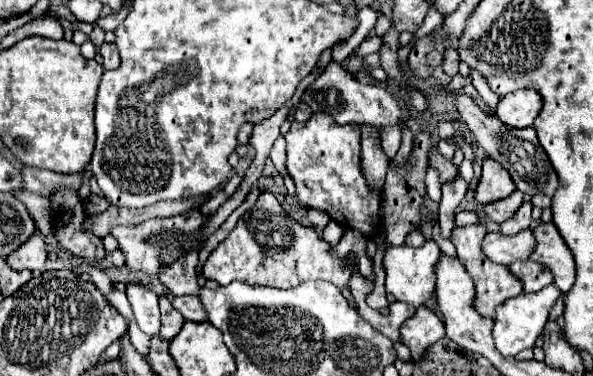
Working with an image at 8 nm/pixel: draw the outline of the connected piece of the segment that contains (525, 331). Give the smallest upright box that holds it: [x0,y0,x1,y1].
[493,284,559,356]

